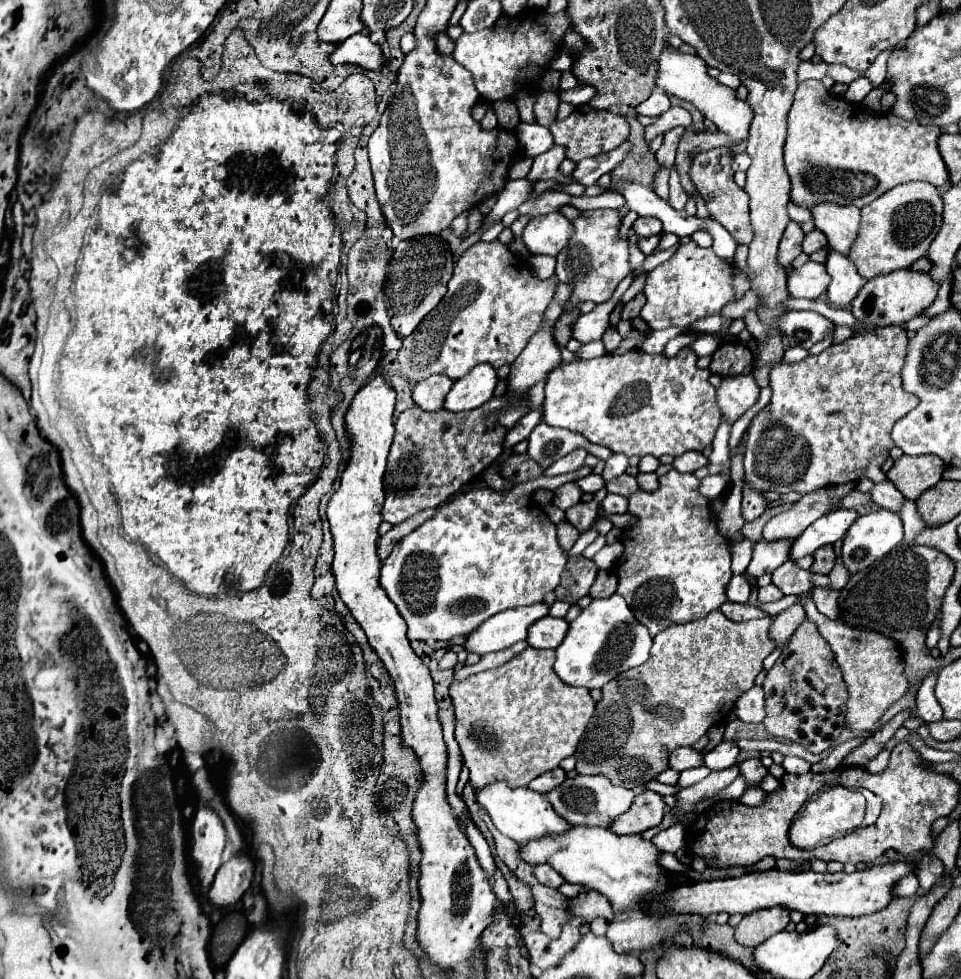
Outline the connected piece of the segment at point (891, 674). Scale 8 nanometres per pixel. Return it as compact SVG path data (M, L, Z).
M813 602L805 604L807 618L817 624L819 634L829 642L835 652L835 660L843 672L843 680L849 690L847 698L847 724L861 736L869 736L875 730L881 714L907 692L907 680L903 676L903 656L897 650L897 644L877 632L859 632L849 626L829 620L823 616Z

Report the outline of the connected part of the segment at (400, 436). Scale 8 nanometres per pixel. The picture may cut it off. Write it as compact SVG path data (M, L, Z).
M539 380L521 398L503 394L473 412L425 412L417 406L405 410L395 424L395 438L385 470L383 520L399 524L423 508L439 506L447 496L487 470L501 454L507 432L533 408L545 402L545 380Z

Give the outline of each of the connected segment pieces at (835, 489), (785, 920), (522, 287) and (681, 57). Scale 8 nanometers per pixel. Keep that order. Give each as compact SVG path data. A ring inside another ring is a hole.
M855 482L835 484L821 488L817 492L805 494L799 502L795 502L789 510L777 514L763 528L765 540L781 540L781 538L797 538L805 528L809 528L817 518L833 512L839 502L857 488Z
M763 908L755 910L751 914L745 914L739 926L735 928L735 940L743 946L757 946L775 932L785 930L785 926L791 922L791 910L789 908Z
M499 240L493 242L477 242L473 244L455 264L453 278L447 284L447 294L443 296L441 304L421 320L421 324L415 328L413 334L409 334L403 340L403 346L399 350L399 376L403 376L409 382L419 382L425 380L427 376L433 374L445 374L451 380L463 378L471 368L477 364L491 364L493 368L501 368L505 364L511 364L529 338L537 332L543 312L549 306L555 286L557 286L557 276L553 274L547 280L535 278L527 262L517 258L507 246L503 246Z
M665 44L663 52L659 56L659 62L657 62L655 86L663 88L671 96L677 96L681 100L691 102L721 132L731 136L735 144L749 138L749 126L751 126L751 120L753 120L753 108L749 106L749 102L737 98L737 90L733 90L729 86L723 86L715 78L711 78L707 74L707 64L699 56L683 54L677 48L673 48L671 44Z

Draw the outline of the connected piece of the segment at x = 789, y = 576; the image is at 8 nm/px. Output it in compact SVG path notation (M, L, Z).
M789 560L773 572L773 582L783 590L783 594L797 596L797 594L803 594L805 590L811 588L809 576L811 576L809 570L801 570L795 566L793 560Z

